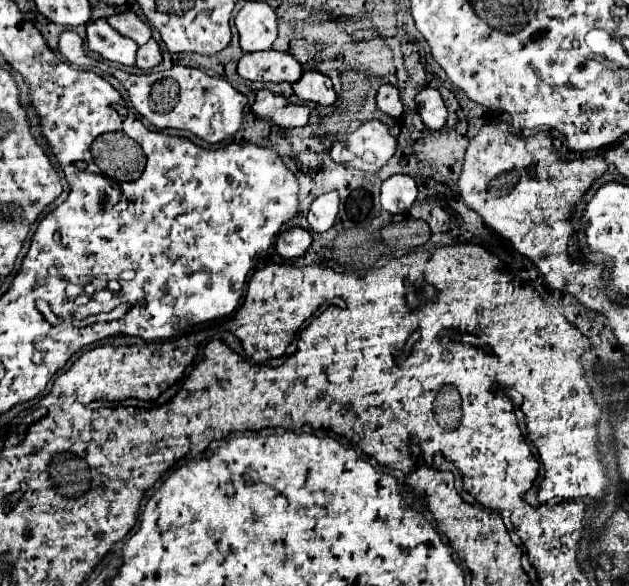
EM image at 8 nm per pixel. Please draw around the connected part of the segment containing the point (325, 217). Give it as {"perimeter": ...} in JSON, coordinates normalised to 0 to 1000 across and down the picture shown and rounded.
{"perimeter":[[[523,326],[517,333],[507,333],[494,353],[491,353],[491,367],[488,367],[488,377],[494,384],[498,394],[504,398],[514,398],[520,394],[529,377],[533,377],[533,367],[536,367],[536,350],[539,350],[539,333],[536,326]]]}

